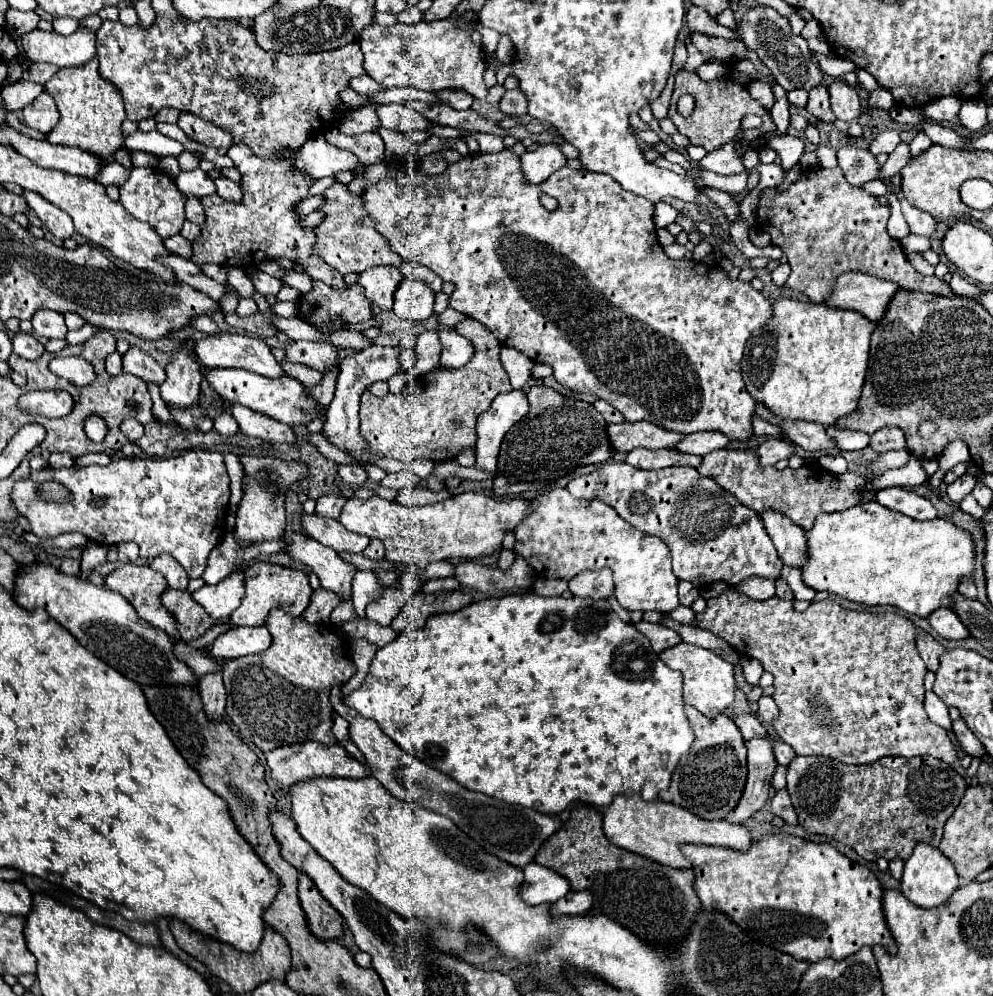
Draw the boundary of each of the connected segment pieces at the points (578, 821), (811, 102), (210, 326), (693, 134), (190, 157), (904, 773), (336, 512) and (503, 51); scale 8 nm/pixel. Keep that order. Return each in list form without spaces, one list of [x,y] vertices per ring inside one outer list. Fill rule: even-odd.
[[[590,806],[572,810],[570,820],[542,844],[536,862],[568,878],[572,890],[590,890],[596,896],[590,912],[606,914],[648,942],[674,942],[690,928],[700,908],[692,870],[674,870],[610,844],[602,830],[602,814]]]
[[[824,84],[816,86],[810,90],[810,98],[806,104],[806,110],[820,122],[834,122],[834,112],[830,108],[830,96],[828,96],[828,88]]]
[[[198,314],[198,316],[190,318],[190,326],[198,328],[198,330],[202,330],[202,332],[206,332],[206,334],[216,334],[216,332],[220,332],[218,326],[216,326],[216,322],[214,322],[208,314]]]
[[[686,70],[676,72],[670,112],[672,112],[672,122],[676,124],[680,134],[688,136],[694,146],[702,146],[708,152],[720,148],[722,144],[730,142],[732,138],[742,138],[746,144],[750,144],[754,140],[760,140],[760,136],[766,136],[768,132],[776,130],[770,114],[762,106],[758,106],[758,102],[754,102],[750,98],[748,90],[744,86],[740,86],[738,82],[734,82],[730,76],[724,76],[722,80],[714,80],[714,82],[704,82],[694,72],[686,72]],[[682,94],[692,94],[694,100],[696,100],[696,108],[694,108],[692,116],[688,116],[688,118],[682,118],[676,112],[676,102],[678,102],[678,98]],[[750,114],[760,116],[762,118],[762,126],[760,128],[752,128],[752,130],[742,130],[740,122],[744,120],[744,116],[750,116]]]
[[[182,152],[182,154],[178,156],[178,164],[180,164],[182,170],[194,170],[194,168],[198,168],[200,160],[198,160],[198,156],[194,156],[192,152]]]
[[[796,756],[788,764],[786,780],[786,790],[798,814],[798,824],[808,834],[822,834],[826,838],[842,842],[844,846],[850,846],[868,862],[876,862],[878,858],[906,860],[918,842],[938,846],[946,820],[954,814],[968,788],[966,780],[952,766],[930,756],[880,758],[868,766],[848,766],[830,758]]]
[[[340,494],[322,496],[322,498],[316,502],[316,514],[322,516],[322,518],[334,518],[334,520],[338,520],[344,504],[346,504],[346,498],[340,496]]]
[[[502,34],[502,36],[500,36],[500,42],[498,42],[496,54],[500,62],[506,62],[506,64],[508,64],[508,62],[512,60],[514,46],[512,46],[512,42],[510,42],[510,38],[508,38],[506,34]]]

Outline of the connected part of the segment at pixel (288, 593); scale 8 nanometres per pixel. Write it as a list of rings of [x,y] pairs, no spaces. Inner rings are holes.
[[[254,562],[252,566],[246,568],[246,594],[242,598],[240,608],[230,616],[230,620],[236,626],[262,626],[266,624],[270,610],[276,606],[282,606],[292,616],[302,616],[306,612],[306,606],[310,606],[312,592],[314,590],[310,588],[308,574],[304,574],[302,570],[290,570],[278,564]]]

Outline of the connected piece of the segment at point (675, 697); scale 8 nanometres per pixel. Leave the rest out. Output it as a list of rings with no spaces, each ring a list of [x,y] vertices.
[[[508,594],[502,598],[486,598],[474,602],[452,614],[430,616],[424,628],[406,630],[398,634],[394,642],[376,652],[364,684],[348,694],[344,698],[344,704],[358,710],[364,718],[376,720],[380,730],[408,754],[414,754],[418,760],[426,762],[434,770],[440,770],[446,776],[454,778],[464,788],[482,792],[508,804],[536,808],[544,814],[560,814],[574,800],[606,808],[618,794],[626,794],[628,790],[632,794],[638,794],[642,800],[652,802],[662,790],[668,790],[678,760],[686,754],[686,750],[690,750],[690,744],[694,742],[694,732],[682,710],[682,674],[670,670],[652,650],[650,640],[638,634],[636,626],[624,624],[610,610],[610,604],[606,600],[584,602],[576,596],[566,600],[562,596],[542,598],[538,594]]]

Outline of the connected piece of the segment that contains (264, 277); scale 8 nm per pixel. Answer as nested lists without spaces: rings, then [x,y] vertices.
[[[256,272],[254,278],[252,278],[252,284],[256,286],[256,290],[258,290],[262,296],[268,296],[268,294],[276,296],[278,290],[284,286],[282,280],[278,280],[278,278],[270,276],[270,274],[264,274],[264,272]]]

